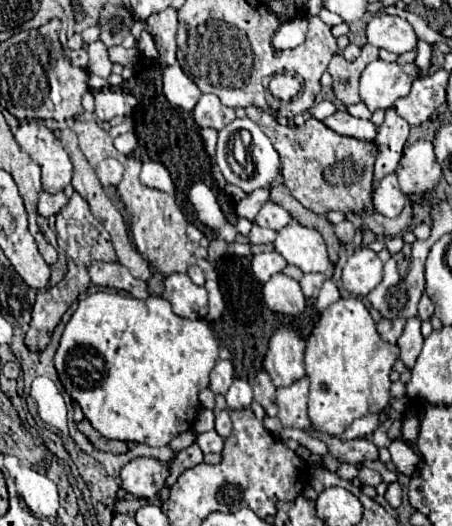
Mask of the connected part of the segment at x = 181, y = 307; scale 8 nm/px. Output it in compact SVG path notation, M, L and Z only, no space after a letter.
M174 273L174 275L166 277L164 285L166 285L166 289L164 289L162 297L166 301L170 301L176 315L186 317L186 319L204 319L206 317L206 313L208 313L208 291L204 287L196 287L186 273Z

